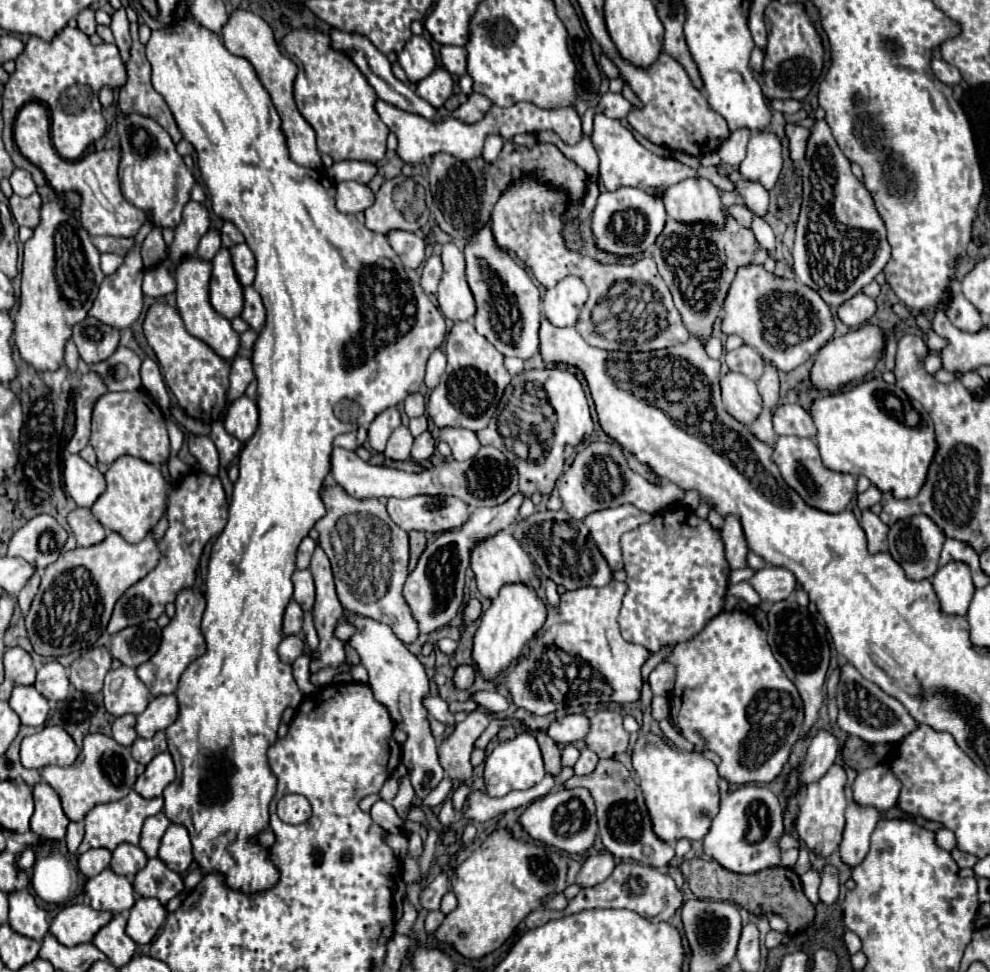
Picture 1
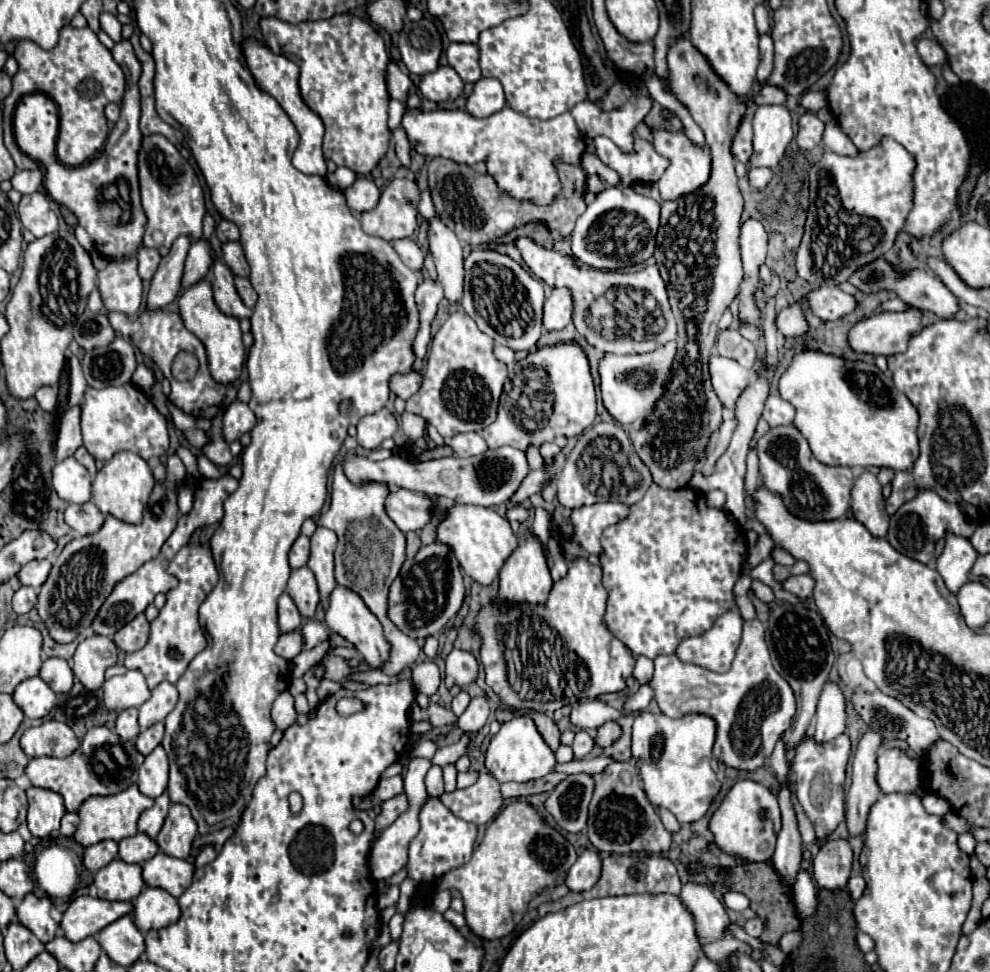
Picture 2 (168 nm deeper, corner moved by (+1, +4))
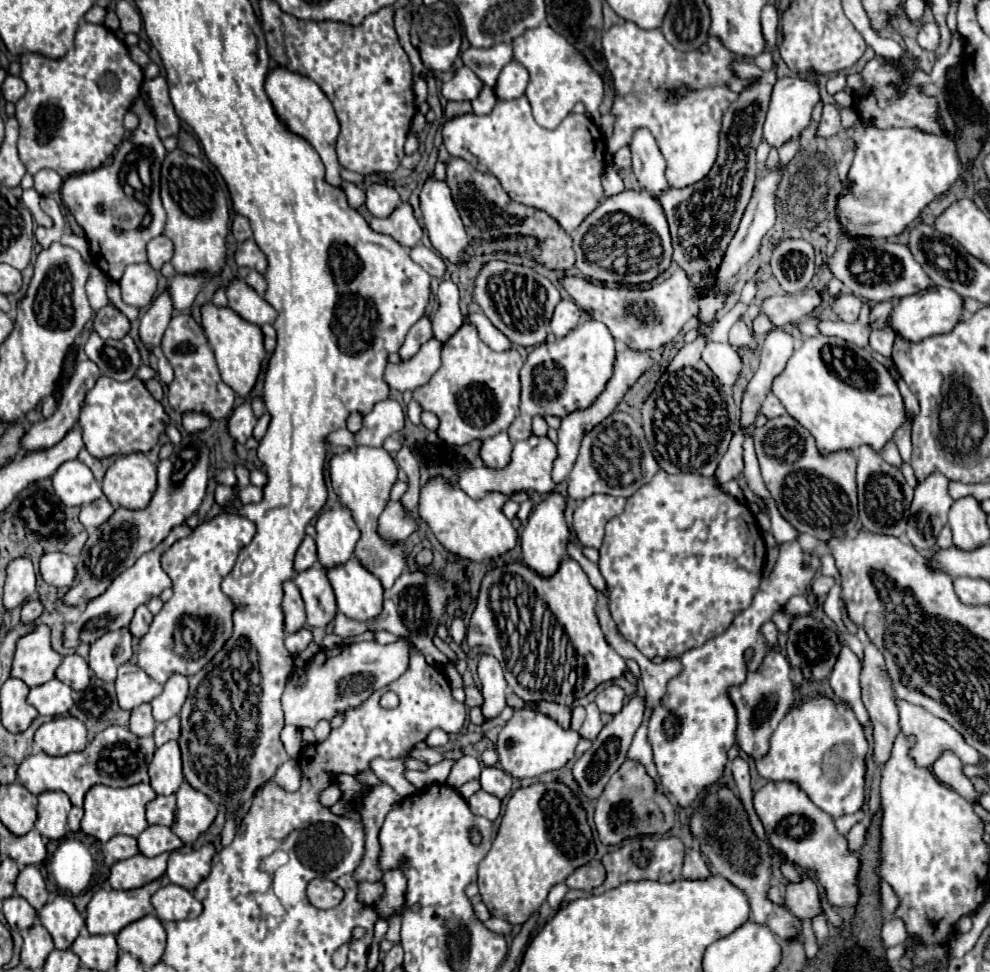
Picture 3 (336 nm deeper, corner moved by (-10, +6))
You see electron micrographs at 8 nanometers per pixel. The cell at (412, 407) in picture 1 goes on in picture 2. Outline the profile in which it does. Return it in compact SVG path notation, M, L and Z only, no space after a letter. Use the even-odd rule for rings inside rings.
M411 370L409 374L395 374L391 378L391 382L389 382L389 388L399 398L407 400L407 398L411 398L421 388L421 372Z

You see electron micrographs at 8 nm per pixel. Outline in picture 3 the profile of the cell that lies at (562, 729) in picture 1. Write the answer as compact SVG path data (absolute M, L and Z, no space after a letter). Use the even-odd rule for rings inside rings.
M606 686L602 692L598 692L594 702L602 714L616 716L624 706L624 690L618 686Z

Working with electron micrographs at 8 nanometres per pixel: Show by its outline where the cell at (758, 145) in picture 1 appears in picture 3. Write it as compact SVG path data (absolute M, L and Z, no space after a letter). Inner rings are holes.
M778 78L774 84L772 100L768 106L768 116L764 122L764 140L772 148L780 148L780 144L798 138L810 124L810 116L814 106L820 102L820 94L814 82L802 78Z

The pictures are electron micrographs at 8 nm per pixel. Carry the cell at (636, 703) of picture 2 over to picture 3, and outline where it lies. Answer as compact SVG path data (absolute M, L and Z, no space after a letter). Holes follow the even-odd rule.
M634 696L628 700L628 704L602 728L602 732L598 734L598 738L594 740L592 748L586 750L580 760L576 760L576 764L572 766L572 776L580 788L580 798L584 800L598 800L600 794L604 792L610 776L622 766L624 758L626 758L626 750L636 734L636 728L640 728L644 718L644 696Z

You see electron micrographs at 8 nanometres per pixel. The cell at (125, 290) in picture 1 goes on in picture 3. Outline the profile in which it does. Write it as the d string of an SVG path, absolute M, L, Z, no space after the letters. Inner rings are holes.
M148 262L130 264L124 270L124 276L120 278L118 284L122 290L122 300L136 308L150 306L150 302L156 294L156 288L158 288L156 272L152 270L152 266Z

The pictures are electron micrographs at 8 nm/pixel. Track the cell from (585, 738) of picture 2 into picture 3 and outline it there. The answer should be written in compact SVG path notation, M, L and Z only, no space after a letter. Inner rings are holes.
M588 704L586 706L586 720L580 728L580 736L586 738L586 740L596 740L596 736L600 734L602 730L602 722L600 722L600 712L596 708L596 704Z

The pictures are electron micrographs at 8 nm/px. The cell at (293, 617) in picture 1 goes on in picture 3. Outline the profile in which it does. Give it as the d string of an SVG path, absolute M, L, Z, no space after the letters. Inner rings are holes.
M292 580L284 582L284 630L286 634L298 632L306 624L304 616L304 600L300 596L300 590Z

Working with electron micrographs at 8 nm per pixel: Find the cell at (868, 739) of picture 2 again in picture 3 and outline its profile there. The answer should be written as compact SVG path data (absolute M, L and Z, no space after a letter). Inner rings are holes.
M868 644L864 648L864 668L862 668L860 684L862 684L862 700L864 700L864 706L868 710L868 716L872 720L872 728L874 728L872 758L880 768L884 768L884 764L888 762L888 756L892 756L892 744L900 732L900 726L898 726L898 708L894 704L894 690L884 672L884 658L874 644Z

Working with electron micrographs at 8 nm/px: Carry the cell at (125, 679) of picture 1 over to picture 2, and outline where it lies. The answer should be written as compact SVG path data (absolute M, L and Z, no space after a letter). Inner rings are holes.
M115 664L107 670L103 690L105 690L105 706L107 710L113 712L137 708L151 696L145 676L137 670L125 668L123 664Z

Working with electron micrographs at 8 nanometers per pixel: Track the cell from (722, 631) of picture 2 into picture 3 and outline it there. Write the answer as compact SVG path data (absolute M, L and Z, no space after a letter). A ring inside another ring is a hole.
M796 540L778 546L780 554L768 578L760 582L752 604L740 612L730 628L710 638L706 644L692 648L680 656L682 674L668 684L668 694L660 708L652 710L648 722L648 744L654 750L654 762L664 788L674 796L678 806L690 808L696 800L722 778L726 750L734 744L736 710L728 698L728 686L740 684L748 670L756 670L766 654L766 642L760 626L786 604L794 594L806 594L810 582L820 568L818 556L804 554ZM746 648L752 648L752 658L744 660Z

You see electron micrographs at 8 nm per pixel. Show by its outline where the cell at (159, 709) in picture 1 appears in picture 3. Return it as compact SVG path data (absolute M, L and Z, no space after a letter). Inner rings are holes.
M174 674L164 684L164 692L152 700L154 720L164 722L164 720L176 716L180 712L184 700L186 700L186 694L188 694L188 678Z

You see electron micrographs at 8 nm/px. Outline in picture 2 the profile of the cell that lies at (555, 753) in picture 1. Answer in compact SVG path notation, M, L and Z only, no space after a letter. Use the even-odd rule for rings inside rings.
M529 710L527 716L535 722L537 730L539 730L541 736L545 738L545 742L549 742L551 750L557 750L559 744L561 744L561 742L559 742L559 728L557 728L557 724L555 724L549 716L545 716L545 714L541 714L541 712L535 712L535 710Z

